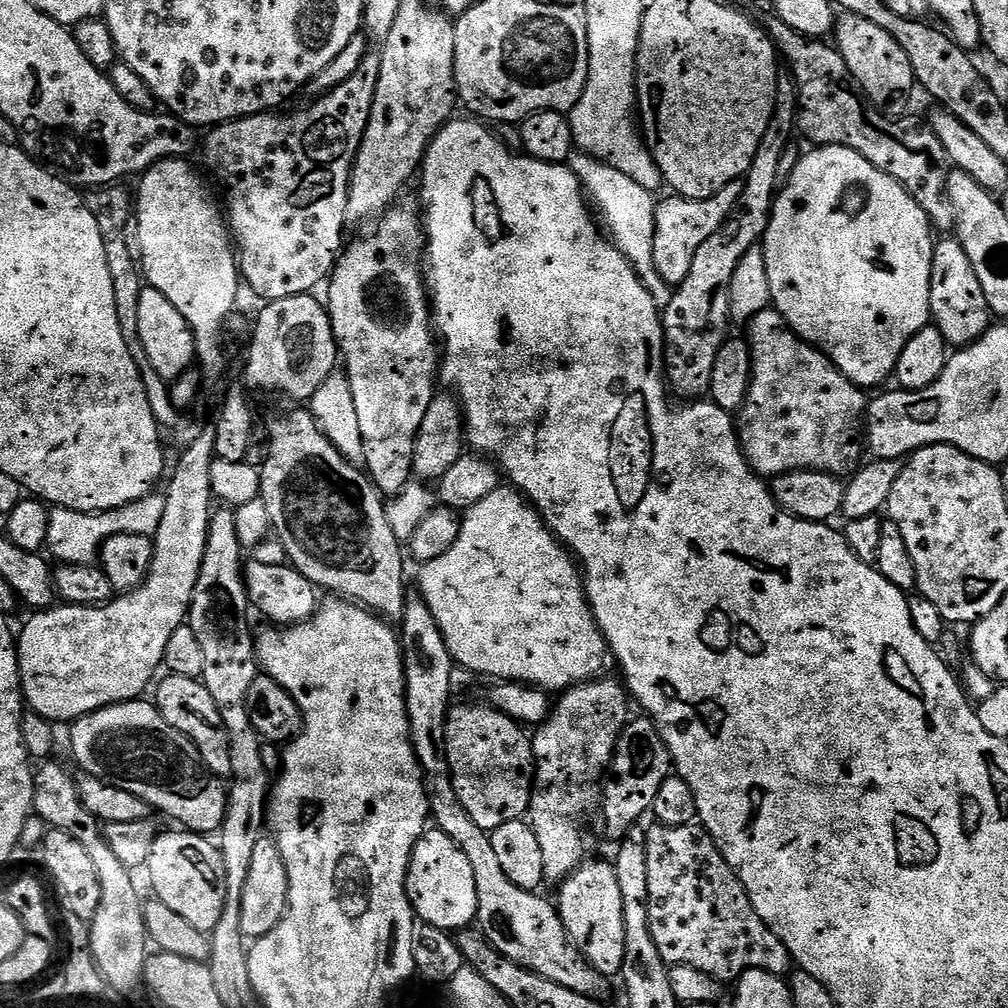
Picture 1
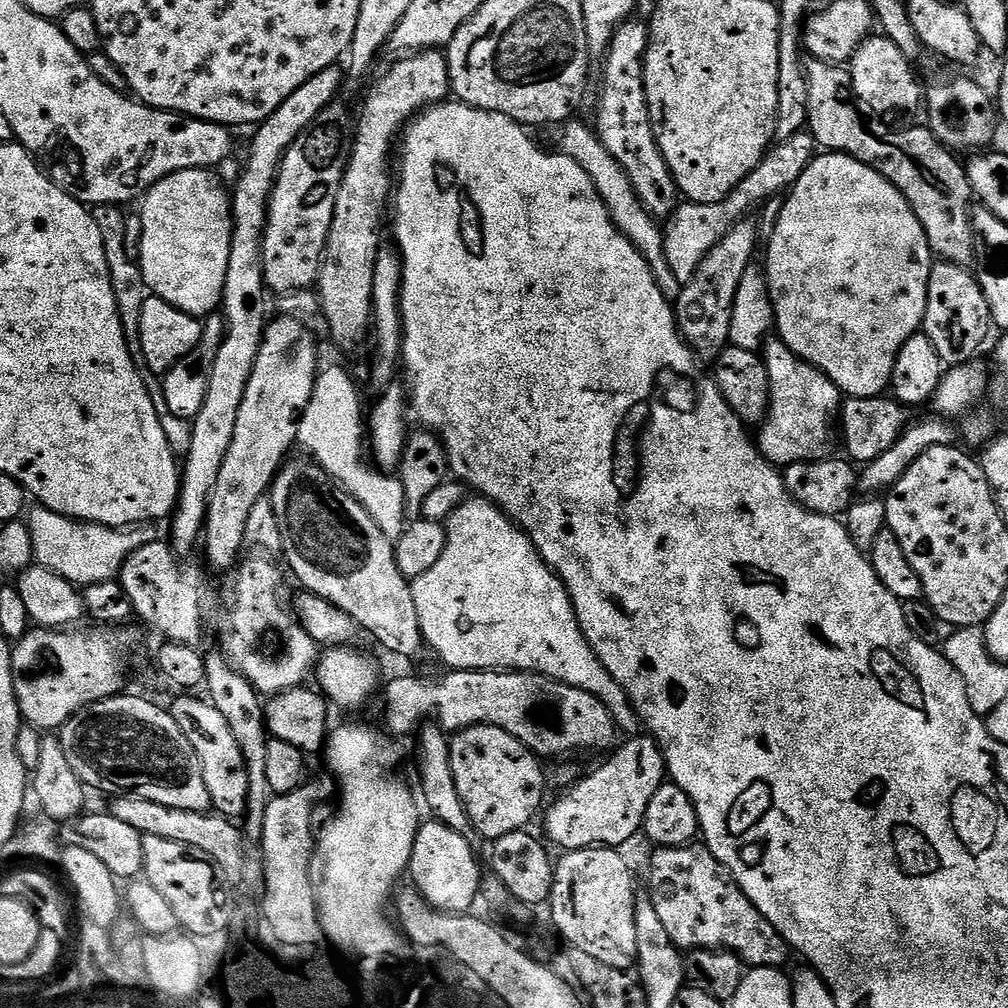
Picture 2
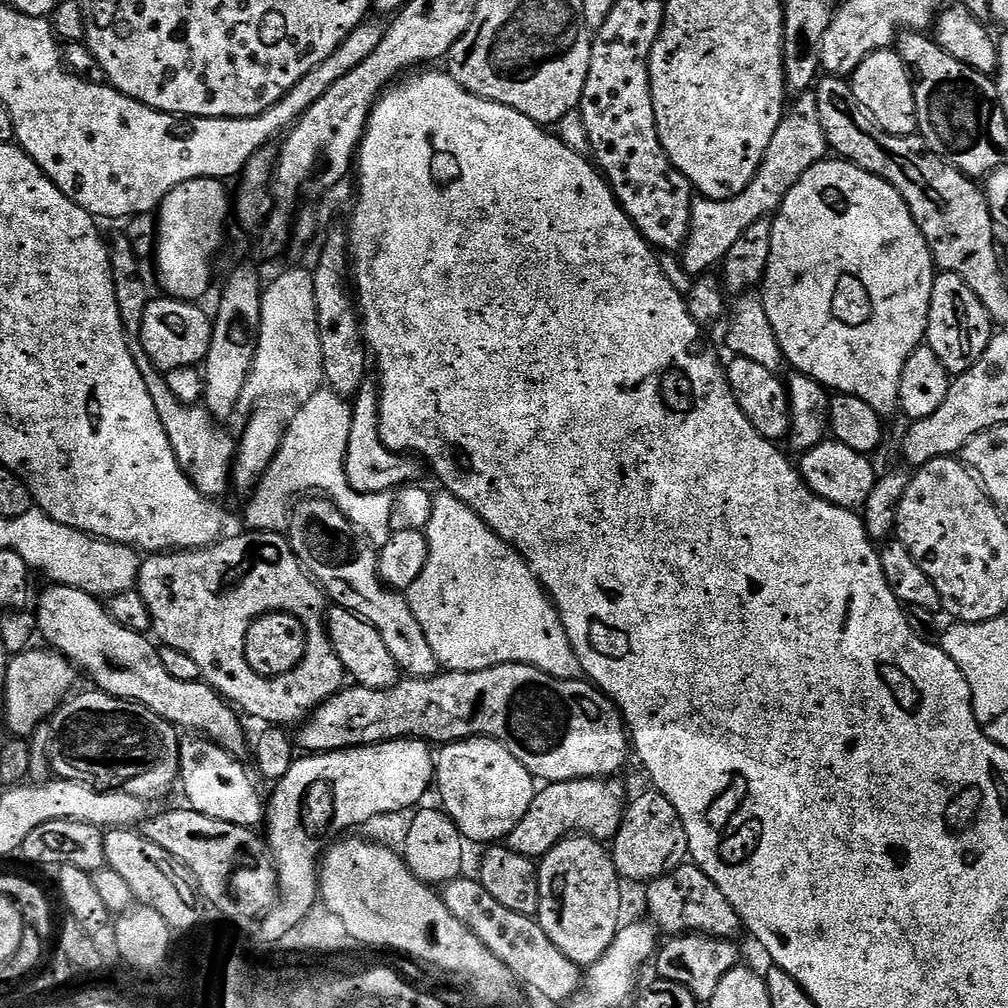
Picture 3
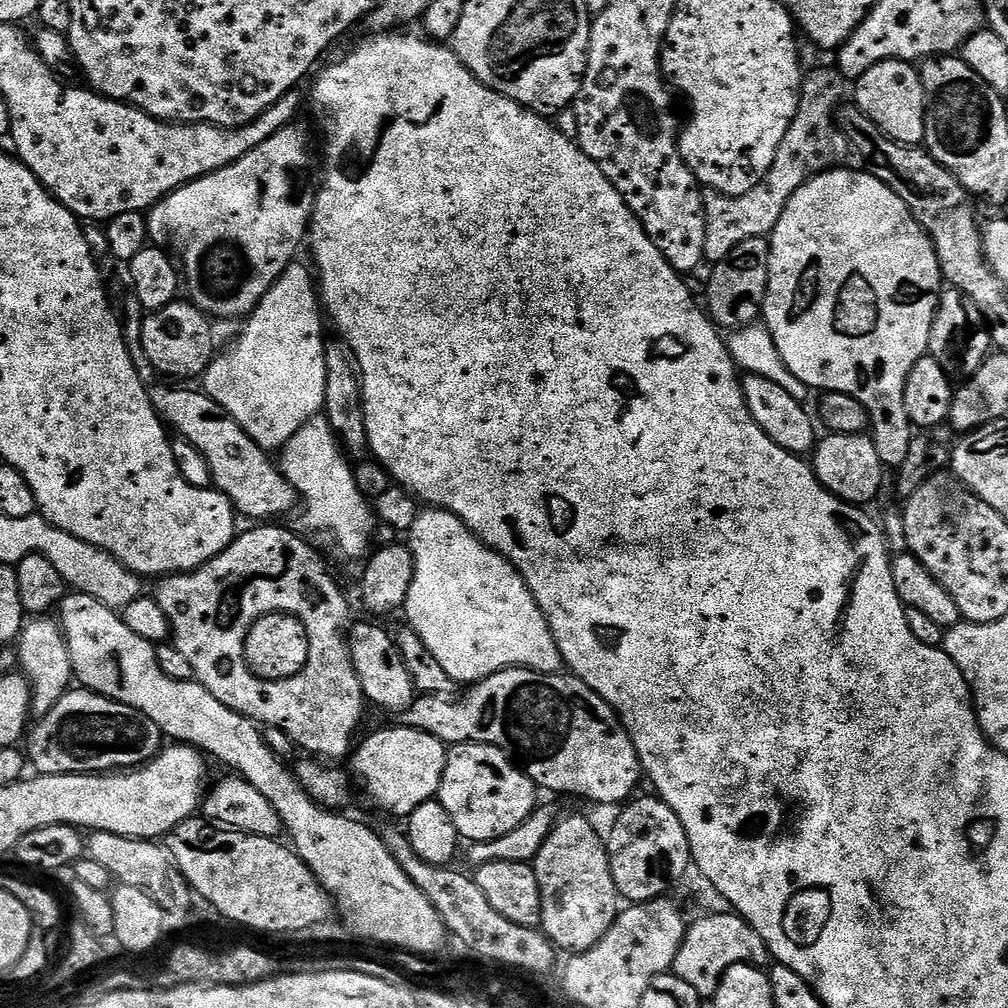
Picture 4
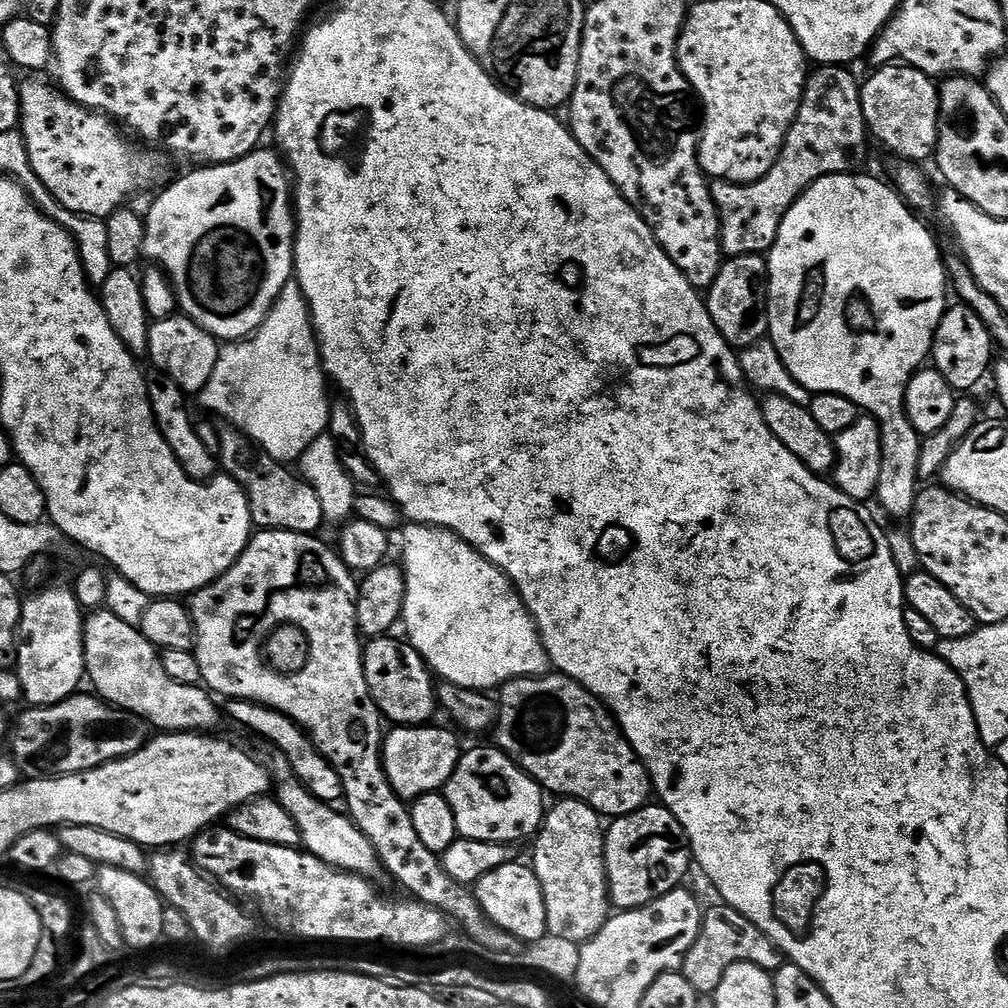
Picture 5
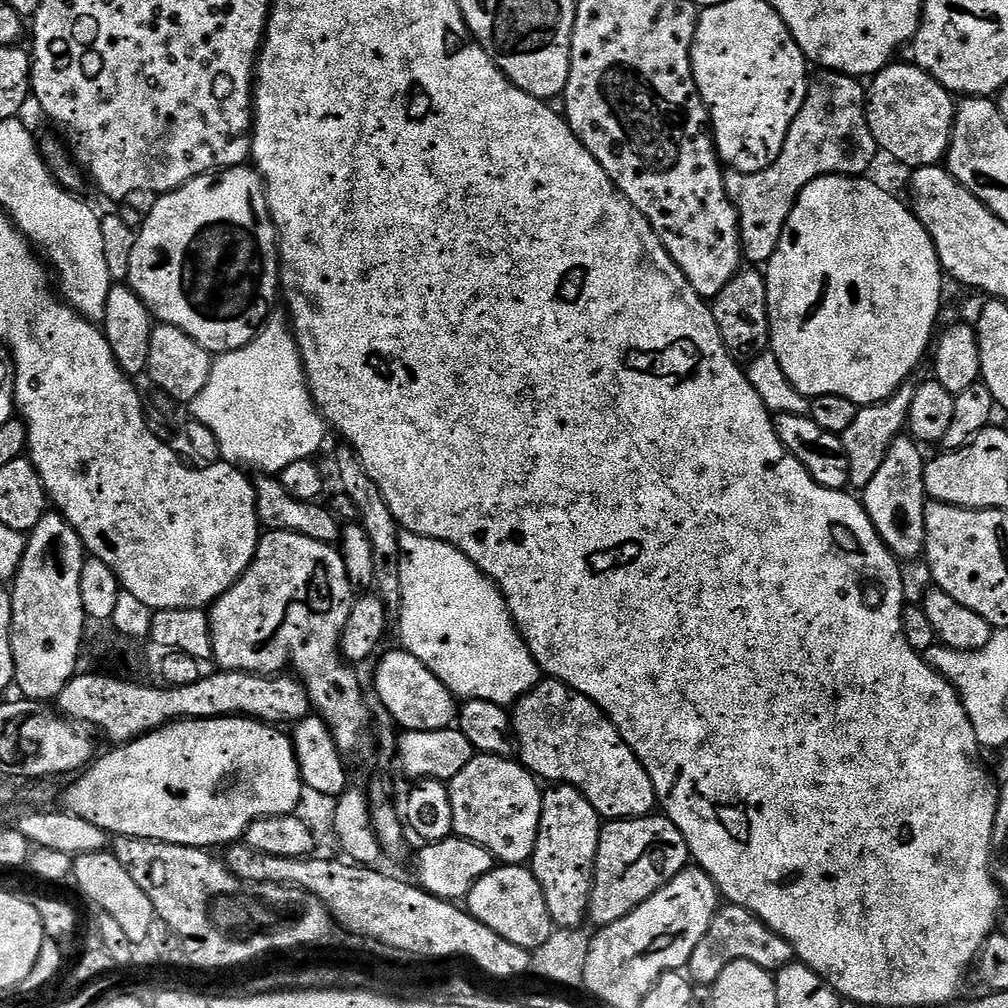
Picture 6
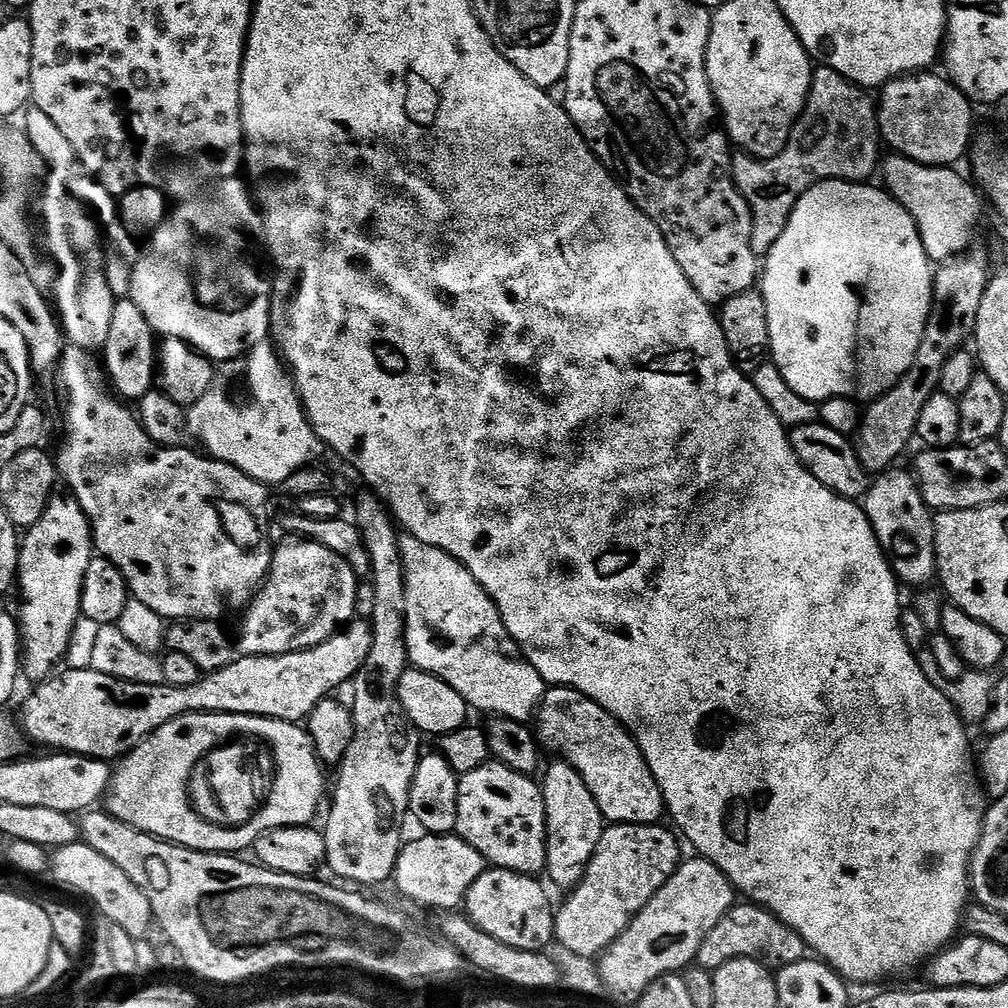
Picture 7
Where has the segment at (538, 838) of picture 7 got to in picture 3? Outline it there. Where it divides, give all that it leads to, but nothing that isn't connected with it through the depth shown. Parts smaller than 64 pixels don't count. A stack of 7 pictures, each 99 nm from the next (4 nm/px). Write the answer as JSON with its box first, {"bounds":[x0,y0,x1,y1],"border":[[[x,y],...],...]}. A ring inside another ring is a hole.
{"bounds":[435,736,538,846],"border":[[[473,736],[471,740],[455,740],[435,753],[435,791],[440,791],[439,803],[456,823],[465,841],[479,846],[492,846],[512,833],[522,822],[530,802],[538,791],[537,781],[506,750],[506,746],[489,736]]]}

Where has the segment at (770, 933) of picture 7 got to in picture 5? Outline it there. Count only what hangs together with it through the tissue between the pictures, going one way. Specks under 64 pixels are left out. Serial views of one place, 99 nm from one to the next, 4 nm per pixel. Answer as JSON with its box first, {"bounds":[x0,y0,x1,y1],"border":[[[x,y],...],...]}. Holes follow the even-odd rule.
{"bounds":[684,903,786,994],"border":[[[717,903],[717,908],[707,909],[706,915],[700,922],[700,933],[698,938],[694,938],[694,946],[690,946],[690,950],[684,959],[684,977],[686,982],[690,982],[690,986],[694,986],[697,994],[715,993],[717,986],[722,982],[722,978],[726,974],[726,970],[730,970],[730,966],[735,964],[753,964],[768,973],[774,973],[786,963],[786,957],[783,952],[774,946],[774,942],[770,939],[763,941],[764,948],[760,948],[756,952],[756,956],[750,949],[744,948],[741,952],[736,952],[736,923],[741,919],[738,910],[728,907],[727,904]],[[716,964],[716,972],[708,972],[708,968],[714,967]]]}

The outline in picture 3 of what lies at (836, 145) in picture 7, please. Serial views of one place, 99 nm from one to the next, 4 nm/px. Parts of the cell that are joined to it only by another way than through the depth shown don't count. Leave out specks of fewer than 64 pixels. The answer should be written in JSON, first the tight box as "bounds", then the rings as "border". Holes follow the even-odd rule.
{"bounds":[682,91,829,278],"border":[[[815,91],[804,92],[787,105],[778,130],[774,130],[774,138],[770,138],[770,146],[758,166],[755,178],[750,186],[746,186],[746,190],[742,190],[742,194],[729,200],[693,199],[692,232],[682,249],[683,270],[692,278],[711,273],[715,269],[712,267],[723,262],[730,246],[742,238],[749,226],[754,226],[754,222],[759,220],[767,220],[780,211],[786,194],[794,190],[798,178],[802,178],[810,166],[825,159],[829,152],[826,130],[822,130],[822,118],[818,118]]]}

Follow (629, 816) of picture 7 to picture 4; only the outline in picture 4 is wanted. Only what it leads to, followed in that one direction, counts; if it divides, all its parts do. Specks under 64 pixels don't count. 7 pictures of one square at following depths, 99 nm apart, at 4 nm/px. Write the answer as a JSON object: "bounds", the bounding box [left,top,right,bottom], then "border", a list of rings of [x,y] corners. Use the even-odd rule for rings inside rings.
{"bounds":[403,668,642,805],"border":[[[507,668],[480,683],[471,685],[464,697],[417,695],[403,713],[403,723],[426,734],[436,736],[445,746],[454,744],[489,744],[501,748],[524,771],[537,789],[565,792],[568,796],[581,796],[596,804],[623,805],[633,799],[632,791],[642,780],[640,759],[628,732],[620,723],[615,710],[586,682],[571,674],[535,672],[529,668]]]}

